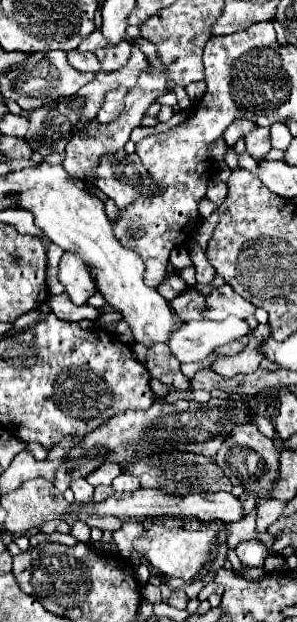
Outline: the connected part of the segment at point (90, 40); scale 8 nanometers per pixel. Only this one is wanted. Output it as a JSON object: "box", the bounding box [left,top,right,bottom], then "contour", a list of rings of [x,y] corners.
{"box":[76,29,106,53],"contour":[[[96,29],[94,33],[90,33],[90,37],[86,37],[86,41],[82,41],[82,45],[78,45],[78,49],[76,51],[80,51],[80,53],[94,53],[94,51],[98,51],[100,47],[106,47],[106,39],[102,37],[102,33]]]}

